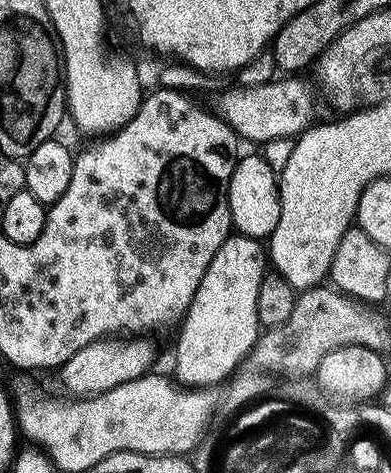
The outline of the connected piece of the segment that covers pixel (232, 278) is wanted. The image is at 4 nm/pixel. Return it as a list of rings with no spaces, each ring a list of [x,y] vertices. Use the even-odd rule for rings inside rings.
[[[232,235],[217,247],[217,255],[213,255],[213,263],[209,263],[197,287],[197,295],[193,295],[193,303],[189,303],[189,311],[177,329],[179,338],[175,341],[173,377],[178,384],[184,387],[215,387],[218,381],[226,382],[246,362],[261,332],[257,319],[257,291],[265,276],[265,257],[259,254],[259,245],[254,237]]]

